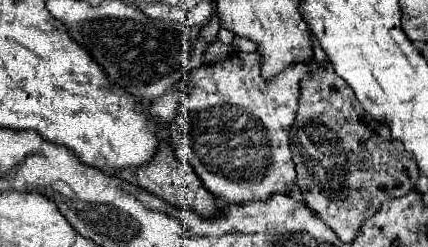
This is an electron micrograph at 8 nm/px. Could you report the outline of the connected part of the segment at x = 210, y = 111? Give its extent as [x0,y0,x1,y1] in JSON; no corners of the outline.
[172,53,308,203]

